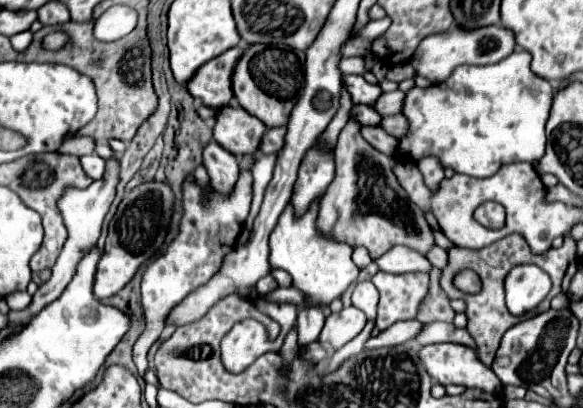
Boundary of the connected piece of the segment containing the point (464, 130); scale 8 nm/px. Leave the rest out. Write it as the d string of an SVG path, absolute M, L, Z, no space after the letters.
M522 48L490 66L460 66L446 82L430 88L412 88L406 94L404 116L410 122L410 134L400 140L400 158L414 158L414 162L418 162L432 154L440 158L444 168L450 166L454 172L476 178L492 176L506 164L540 160L546 148L544 126L550 116L552 98L554 92L550 82L538 78L530 70L530 54Z

